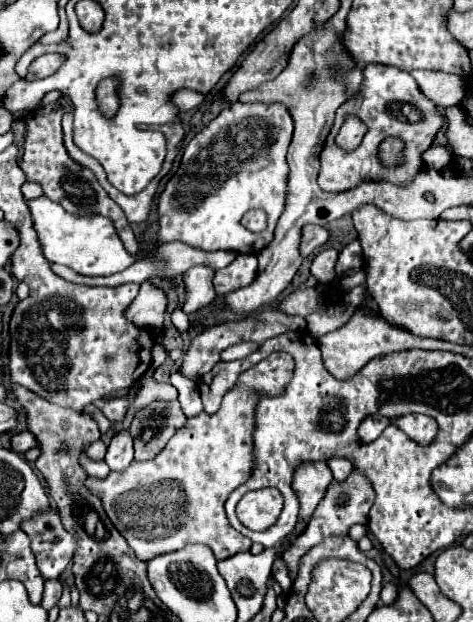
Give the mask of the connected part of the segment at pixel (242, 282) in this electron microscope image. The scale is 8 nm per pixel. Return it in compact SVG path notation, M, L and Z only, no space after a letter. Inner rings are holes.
M253 253L238 254L238 257L224 269L226 269L224 283L222 283L222 273L216 271L216 275L220 277L220 283L214 281L214 289L218 293L230 293L230 291L236 291L252 283L252 279L256 279L257 276L258 260ZM230 275L232 275L232 283L230 283Z

